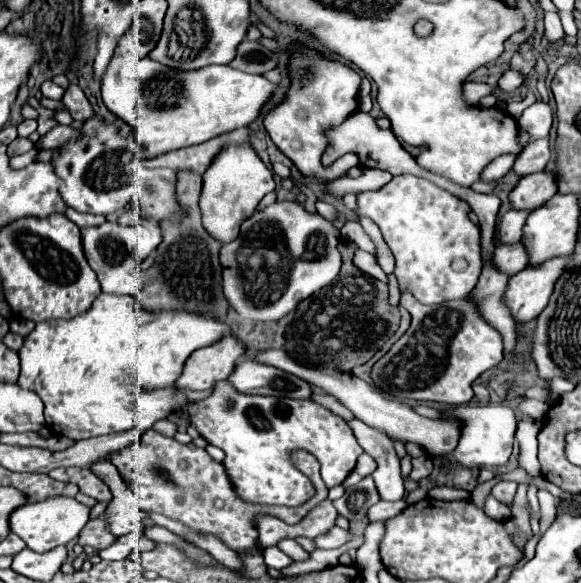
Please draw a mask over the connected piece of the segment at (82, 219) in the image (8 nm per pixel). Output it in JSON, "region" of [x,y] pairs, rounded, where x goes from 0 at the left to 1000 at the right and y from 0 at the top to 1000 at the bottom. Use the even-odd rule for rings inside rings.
{"region":[[[114,358],[114,372],[120,379],[127,379],[138,393],[141,389],[162,389],[162,386],[176,386],[176,379],[182,379],[179,369],[158,369],[158,365],[138,365],[127,358]]]}

